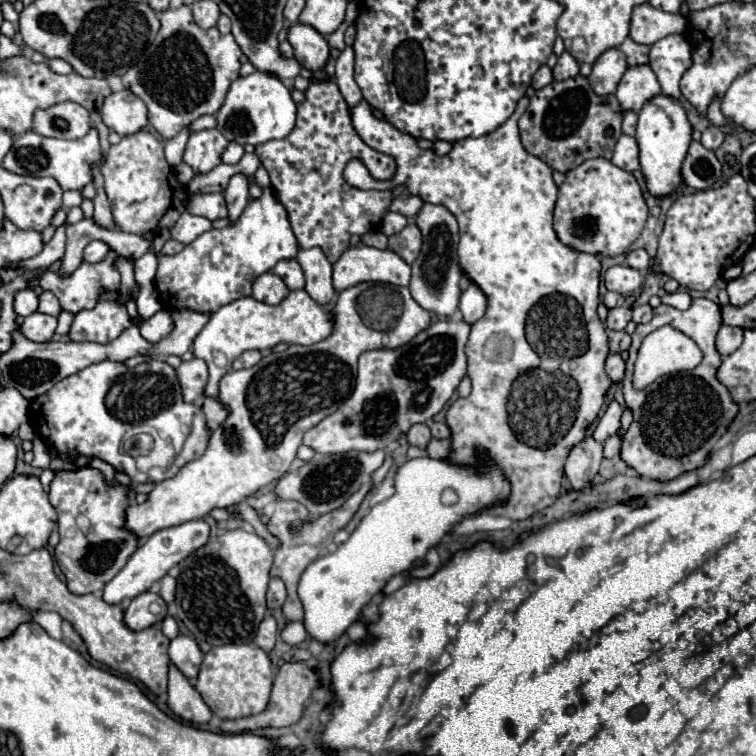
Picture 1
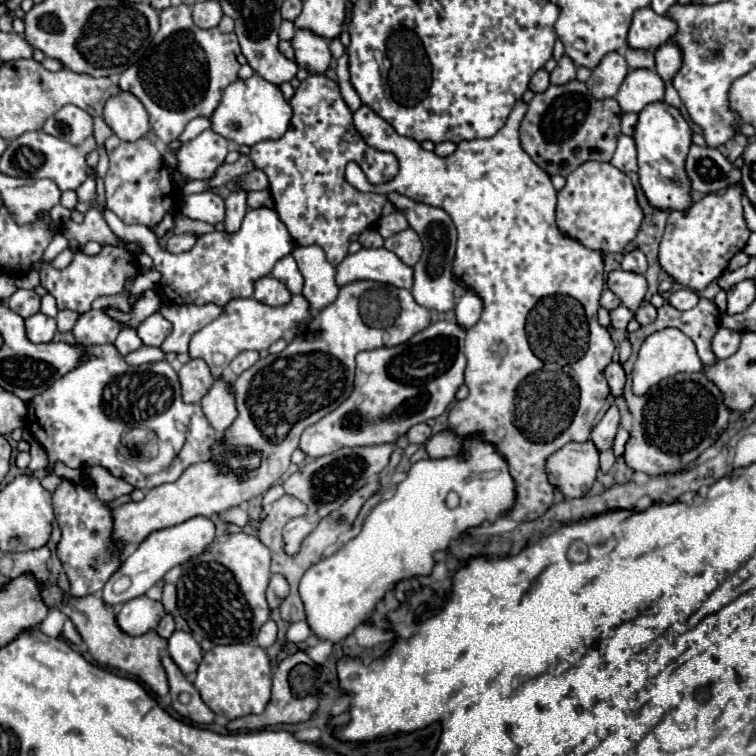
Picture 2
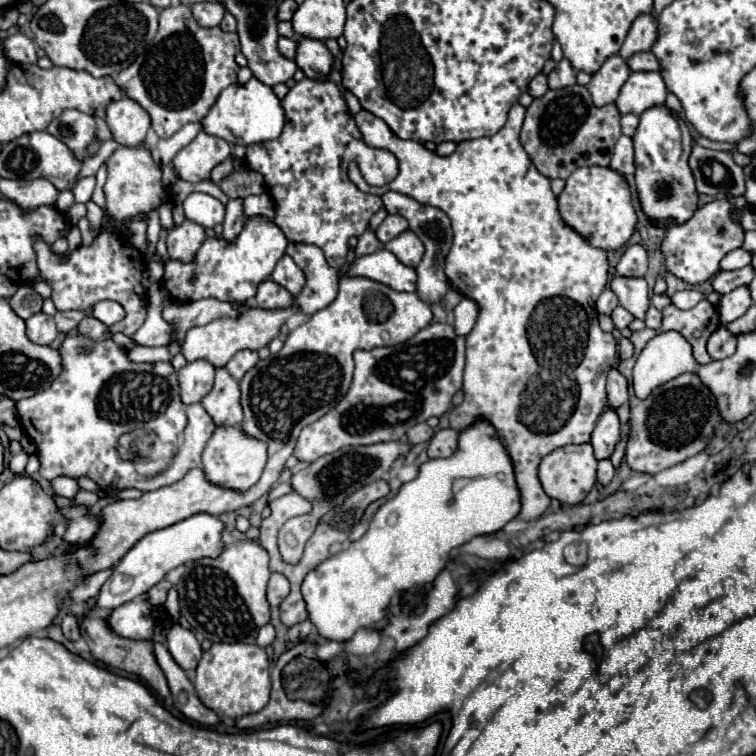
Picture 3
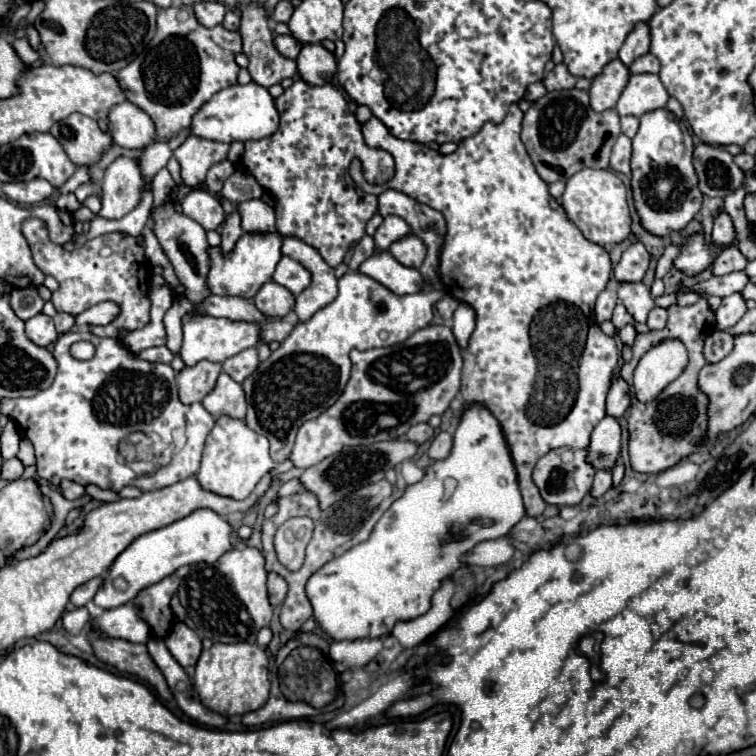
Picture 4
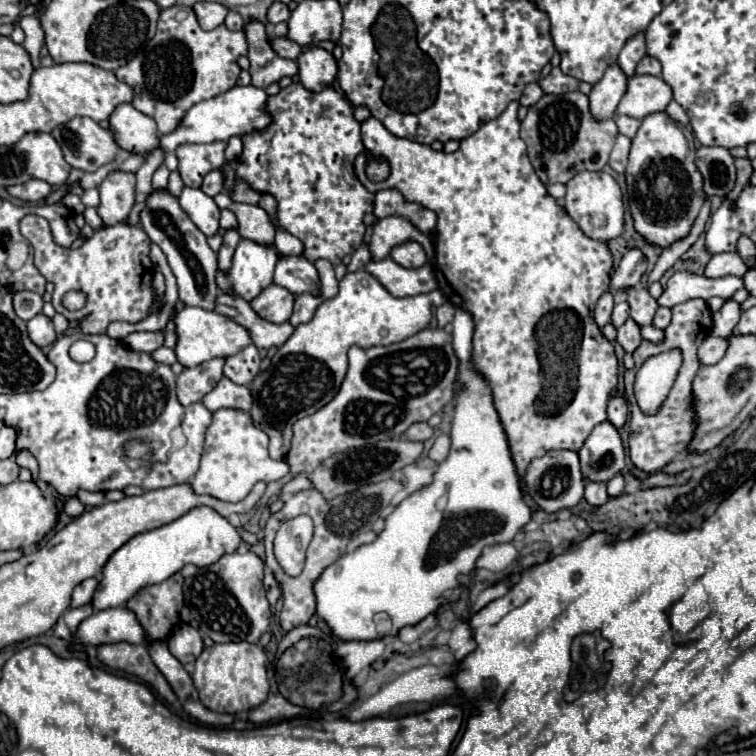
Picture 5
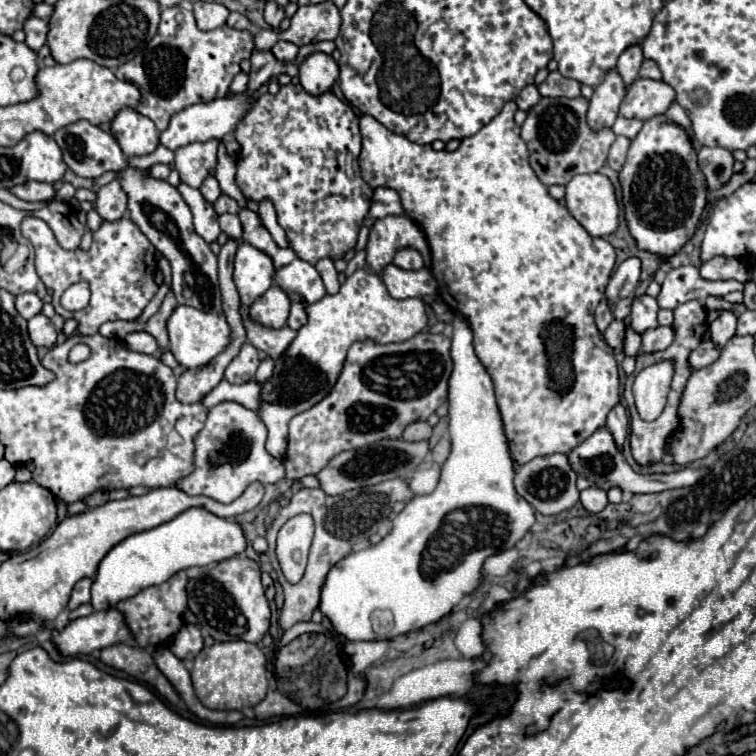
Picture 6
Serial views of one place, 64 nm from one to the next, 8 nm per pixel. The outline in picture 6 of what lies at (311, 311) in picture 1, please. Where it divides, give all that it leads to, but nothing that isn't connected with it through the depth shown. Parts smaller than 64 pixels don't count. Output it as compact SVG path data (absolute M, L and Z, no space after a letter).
M178 306L174 314L168 320L168 334L170 334L170 350L180 366L184 368L198 368L208 364L214 356L224 352L224 348L230 344L230 324L226 322L224 314L212 314L198 308Z

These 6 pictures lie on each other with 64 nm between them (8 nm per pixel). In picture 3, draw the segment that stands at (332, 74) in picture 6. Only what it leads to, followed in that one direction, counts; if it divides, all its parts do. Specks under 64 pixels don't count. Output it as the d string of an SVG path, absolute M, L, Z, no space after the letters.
M302 36L298 40L296 64L300 70L304 70L304 74L308 78L324 80L332 70L332 62L334 62L334 58L322 40L306 38L306 36Z

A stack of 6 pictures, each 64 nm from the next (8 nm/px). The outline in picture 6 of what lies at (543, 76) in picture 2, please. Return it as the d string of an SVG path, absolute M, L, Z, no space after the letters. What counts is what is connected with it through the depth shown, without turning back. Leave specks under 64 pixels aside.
M528 84L528 86L520 92L520 96L516 98L516 104L518 104L520 110L530 110L538 100L540 100L538 88L536 88L534 84Z

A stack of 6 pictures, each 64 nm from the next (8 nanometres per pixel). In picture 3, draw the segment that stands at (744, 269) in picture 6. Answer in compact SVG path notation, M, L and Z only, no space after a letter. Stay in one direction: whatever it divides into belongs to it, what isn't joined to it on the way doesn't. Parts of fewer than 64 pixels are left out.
M738 248L738 250L728 252L728 254L722 258L722 262L720 262L720 270L738 270L738 268L748 266L750 262L752 262L752 256L750 256L746 250Z

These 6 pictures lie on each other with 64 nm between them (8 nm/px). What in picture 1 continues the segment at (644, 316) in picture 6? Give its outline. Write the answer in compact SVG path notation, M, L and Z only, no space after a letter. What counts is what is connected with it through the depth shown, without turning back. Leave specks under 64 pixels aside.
M618 264L618 266L610 266L604 272L604 286L608 290L620 292L628 298L636 298L644 286L644 276L640 274L640 270L636 268L628 268L626 264Z

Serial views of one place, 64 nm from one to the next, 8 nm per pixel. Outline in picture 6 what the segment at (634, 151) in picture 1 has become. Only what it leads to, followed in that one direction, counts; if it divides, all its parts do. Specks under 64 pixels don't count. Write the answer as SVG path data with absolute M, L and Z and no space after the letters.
M616 136L612 148L610 148L610 154L608 154L608 166L616 172L620 172L620 168L624 166L626 162L626 152L628 152L628 146L630 146L630 140L626 136Z

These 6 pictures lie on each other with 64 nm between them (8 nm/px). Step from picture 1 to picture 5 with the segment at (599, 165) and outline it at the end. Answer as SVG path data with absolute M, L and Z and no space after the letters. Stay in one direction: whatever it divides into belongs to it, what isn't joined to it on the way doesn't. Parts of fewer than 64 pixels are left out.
M578 172L572 180L566 184L566 196L564 196L564 208L570 214L570 218L580 226L580 230L598 242L610 242L624 232L624 202L622 202L622 190L620 184L608 174L608 172Z

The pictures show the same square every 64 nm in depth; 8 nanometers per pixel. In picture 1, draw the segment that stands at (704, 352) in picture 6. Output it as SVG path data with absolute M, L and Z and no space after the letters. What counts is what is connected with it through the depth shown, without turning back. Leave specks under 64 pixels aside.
M722 326L718 336L716 336L716 348L722 356L728 356L732 354L740 344L742 344L742 334L744 330L742 328L732 328L732 326Z

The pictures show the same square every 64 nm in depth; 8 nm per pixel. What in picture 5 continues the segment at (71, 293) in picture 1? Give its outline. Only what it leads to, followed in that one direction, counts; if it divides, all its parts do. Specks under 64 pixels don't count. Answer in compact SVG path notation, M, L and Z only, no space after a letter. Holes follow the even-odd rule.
M40 216L22 218L20 232L34 248L34 264L40 274L56 284L56 290L52 294L56 312L64 314L68 320L80 318L80 328L84 334L106 334L108 324L116 320L136 324L148 318L154 300L152 262L148 258L150 240L140 226L126 226L124 222L116 226L104 226L78 250L58 246L52 240L48 222ZM70 290L80 290L88 296L88 302L80 310L72 312L62 306L62 296Z

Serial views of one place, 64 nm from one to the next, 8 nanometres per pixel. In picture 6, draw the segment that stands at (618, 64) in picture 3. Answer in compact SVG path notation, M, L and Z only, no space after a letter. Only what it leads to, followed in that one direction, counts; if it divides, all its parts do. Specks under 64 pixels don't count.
M610 70L602 84L594 88L588 108L588 124L590 128L612 126L618 118L618 106L626 94L626 84L616 70Z

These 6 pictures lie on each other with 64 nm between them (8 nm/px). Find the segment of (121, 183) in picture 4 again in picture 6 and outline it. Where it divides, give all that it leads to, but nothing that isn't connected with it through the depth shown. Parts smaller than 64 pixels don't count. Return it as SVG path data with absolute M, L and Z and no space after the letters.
M116 178L98 190L98 200L94 208L106 222L112 222L112 220L120 220L120 216L126 214L126 204L128 204L128 196L124 196L124 190L120 188L120 180Z

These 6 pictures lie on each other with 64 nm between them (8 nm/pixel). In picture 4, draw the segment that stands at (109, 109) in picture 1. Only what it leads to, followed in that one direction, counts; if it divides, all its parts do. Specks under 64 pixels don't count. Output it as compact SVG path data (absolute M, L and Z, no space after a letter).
M128 100L110 108L108 130L114 144L136 150L144 150L154 140L154 132L156 132L152 118Z

